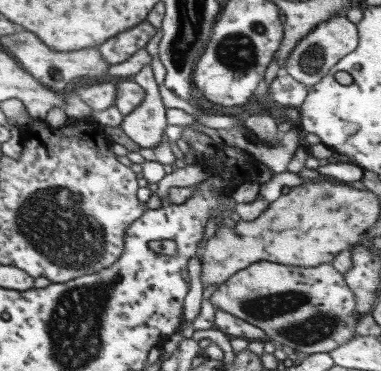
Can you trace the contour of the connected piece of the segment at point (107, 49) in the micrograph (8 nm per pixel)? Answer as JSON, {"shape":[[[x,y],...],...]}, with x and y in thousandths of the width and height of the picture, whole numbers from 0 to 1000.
{"shape":[[[378,54],[370,65],[276,108],[252,135],[281,167],[281,178],[315,173],[315,167],[349,151],[354,140],[378,132],[402,97],[407,97],[407,75]]]}

